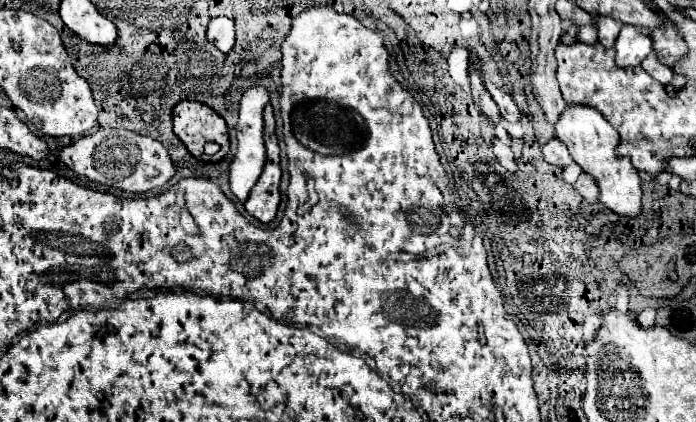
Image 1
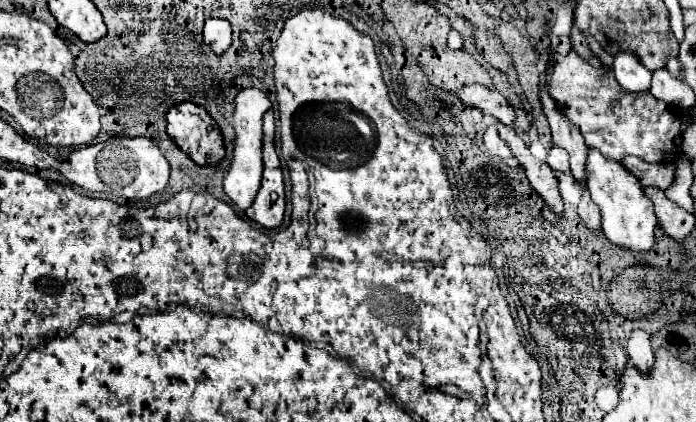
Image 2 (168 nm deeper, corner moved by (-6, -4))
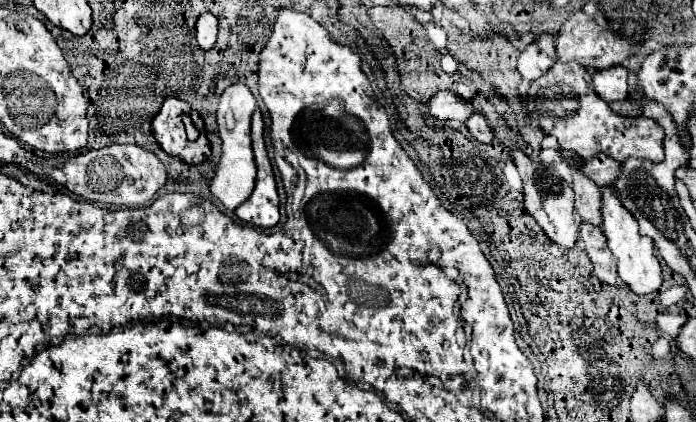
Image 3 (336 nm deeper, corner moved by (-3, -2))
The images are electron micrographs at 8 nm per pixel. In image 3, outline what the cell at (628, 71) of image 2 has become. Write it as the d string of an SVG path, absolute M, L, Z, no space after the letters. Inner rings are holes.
M611 66L611 68L597 70L593 74L595 92L605 102L623 100L625 94L627 94L627 76L629 76L629 72L623 66Z

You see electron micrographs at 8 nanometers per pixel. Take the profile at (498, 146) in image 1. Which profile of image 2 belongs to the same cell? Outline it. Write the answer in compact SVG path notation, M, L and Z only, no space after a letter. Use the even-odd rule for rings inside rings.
M494 126L486 128L486 132L484 132L484 144L492 152L492 156L496 156L496 158L513 157L509 147L500 140L500 136L498 136L498 132L496 132Z

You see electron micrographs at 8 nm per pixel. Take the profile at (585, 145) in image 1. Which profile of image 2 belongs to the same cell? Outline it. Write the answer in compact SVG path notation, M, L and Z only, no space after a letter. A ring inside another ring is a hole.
M588 148L586 158L586 186L592 194L592 200L600 208L602 216L602 230L610 242L618 246L626 246L630 250L650 250L654 242L654 228L656 228L656 214L652 202L644 194L640 178L632 174L626 166L612 162L610 158L602 156L598 148Z

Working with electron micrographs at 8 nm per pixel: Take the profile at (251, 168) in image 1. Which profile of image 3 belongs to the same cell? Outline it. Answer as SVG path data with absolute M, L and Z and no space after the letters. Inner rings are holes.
M231 84L229 90L223 92L217 106L217 126L223 142L223 156L219 160L215 176L209 182L209 190L227 210L235 210L239 204L243 204L251 196L255 186L255 158L249 136L251 114L255 108L257 108L257 100L251 94L251 90L243 84Z

